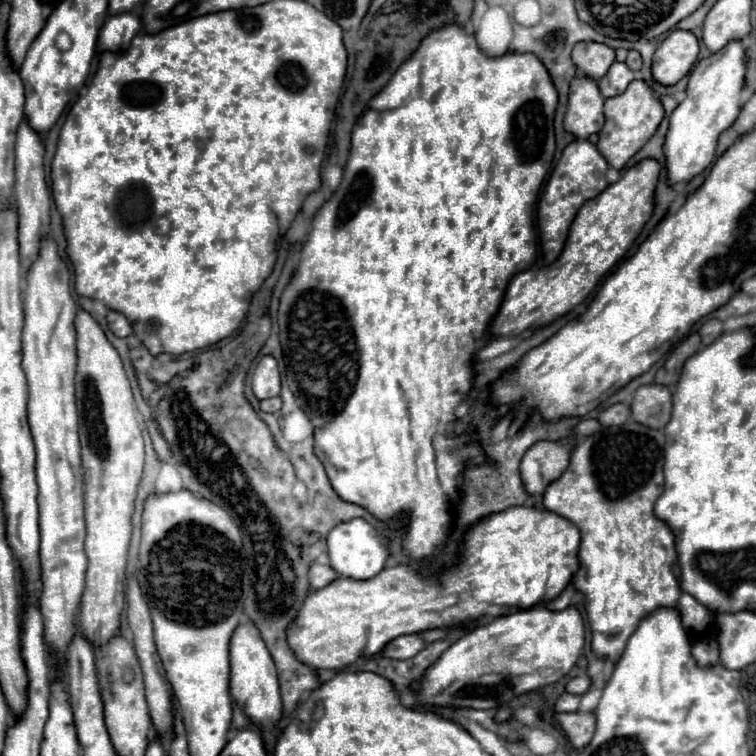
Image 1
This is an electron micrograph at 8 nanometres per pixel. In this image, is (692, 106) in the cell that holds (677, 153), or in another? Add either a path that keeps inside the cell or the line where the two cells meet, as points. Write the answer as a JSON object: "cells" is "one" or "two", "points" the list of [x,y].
{"cells":"one","points":[[684,129]]}

